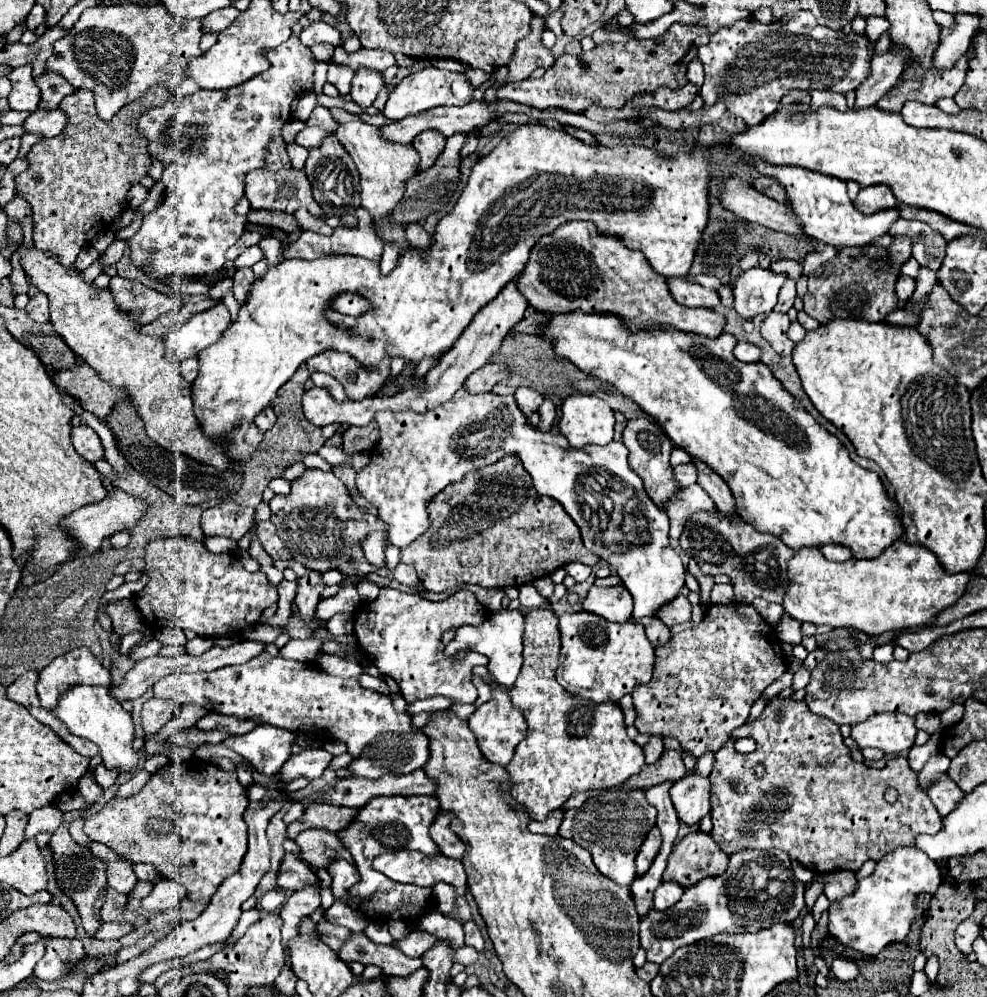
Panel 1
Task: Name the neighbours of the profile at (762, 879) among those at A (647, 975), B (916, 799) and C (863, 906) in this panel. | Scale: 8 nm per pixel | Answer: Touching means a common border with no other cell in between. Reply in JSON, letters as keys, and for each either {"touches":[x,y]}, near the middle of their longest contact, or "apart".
{"A":{"touches":[653,962]},"B":{"touches":[764,849]},"C":"apart"}

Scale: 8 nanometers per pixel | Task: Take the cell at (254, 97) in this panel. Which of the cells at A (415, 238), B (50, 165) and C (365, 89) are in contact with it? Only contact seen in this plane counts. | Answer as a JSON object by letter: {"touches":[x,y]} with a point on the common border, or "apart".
{"A":"apart","B":{"touches":[141,134]},"C":"apart"}

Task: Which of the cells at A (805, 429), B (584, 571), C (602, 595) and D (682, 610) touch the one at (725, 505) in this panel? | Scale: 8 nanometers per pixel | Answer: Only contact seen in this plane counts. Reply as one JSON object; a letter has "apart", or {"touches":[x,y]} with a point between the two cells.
{"A":{"touches":[721,479]},"B":"apart","C":"apart","D":"apart"}

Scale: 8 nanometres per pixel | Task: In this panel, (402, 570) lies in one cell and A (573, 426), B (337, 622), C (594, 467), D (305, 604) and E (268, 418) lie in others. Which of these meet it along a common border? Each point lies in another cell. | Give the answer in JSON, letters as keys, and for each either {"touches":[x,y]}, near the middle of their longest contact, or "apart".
{"A":"apart","B":"apart","C":{"touches":[383,521]},"D":{"touches":[315,569]},"E":"apart"}

